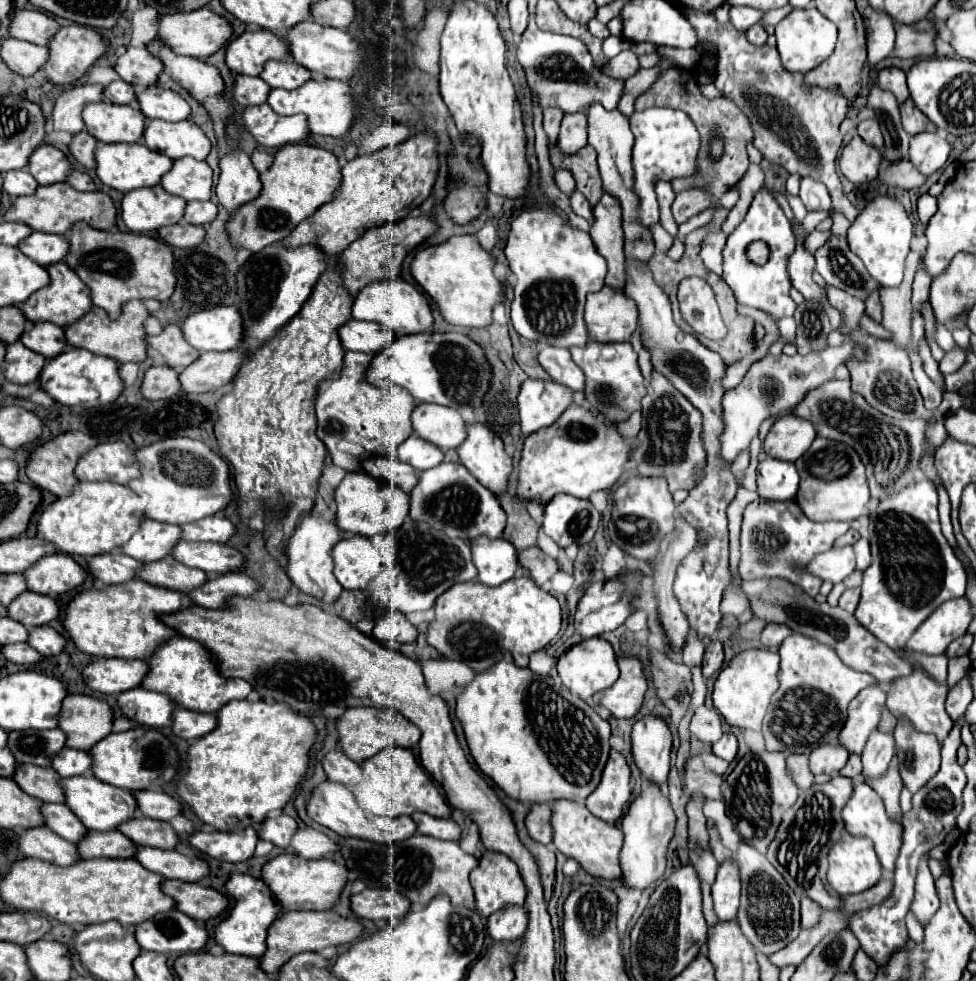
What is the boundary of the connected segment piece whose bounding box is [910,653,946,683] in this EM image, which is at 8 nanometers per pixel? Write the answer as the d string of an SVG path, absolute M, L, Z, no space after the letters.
M912 655L912 659L916 659L918 663L922 663L922 667L932 673L940 683L946 681L946 655L934 655L934 657L926 657L926 655Z

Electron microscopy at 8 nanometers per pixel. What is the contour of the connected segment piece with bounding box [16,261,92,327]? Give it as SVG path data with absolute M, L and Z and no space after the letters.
M52 263L46 267L48 275L50 275L50 283L46 287L42 287L40 291L32 293L24 303L18 303L16 307L22 311L22 315L32 321L32 323L38 323L38 321L50 321L50 323L56 323L60 327L64 325L70 325L74 323L76 319L80 319L90 307L92 307L92 301L90 301L90 291L88 287L78 279L78 275L74 271L70 271L70 267L66 267L66 263Z

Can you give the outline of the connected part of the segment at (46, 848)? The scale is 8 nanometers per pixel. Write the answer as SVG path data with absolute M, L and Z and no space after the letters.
M48 827L26 829L18 835L16 843L18 843L18 849L22 855L34 857L40 861L48 861L48 863L54 863L60 867L72 865L80 859L76 853L76 845L50 833Z

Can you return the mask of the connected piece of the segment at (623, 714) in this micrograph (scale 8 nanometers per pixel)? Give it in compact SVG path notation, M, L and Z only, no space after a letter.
M620 657L618 667L620 667L620 677L616 679L616 683L596 693L592 701L596 707L608 709L614 719L630 719L640 711L648 683L638 659Z

